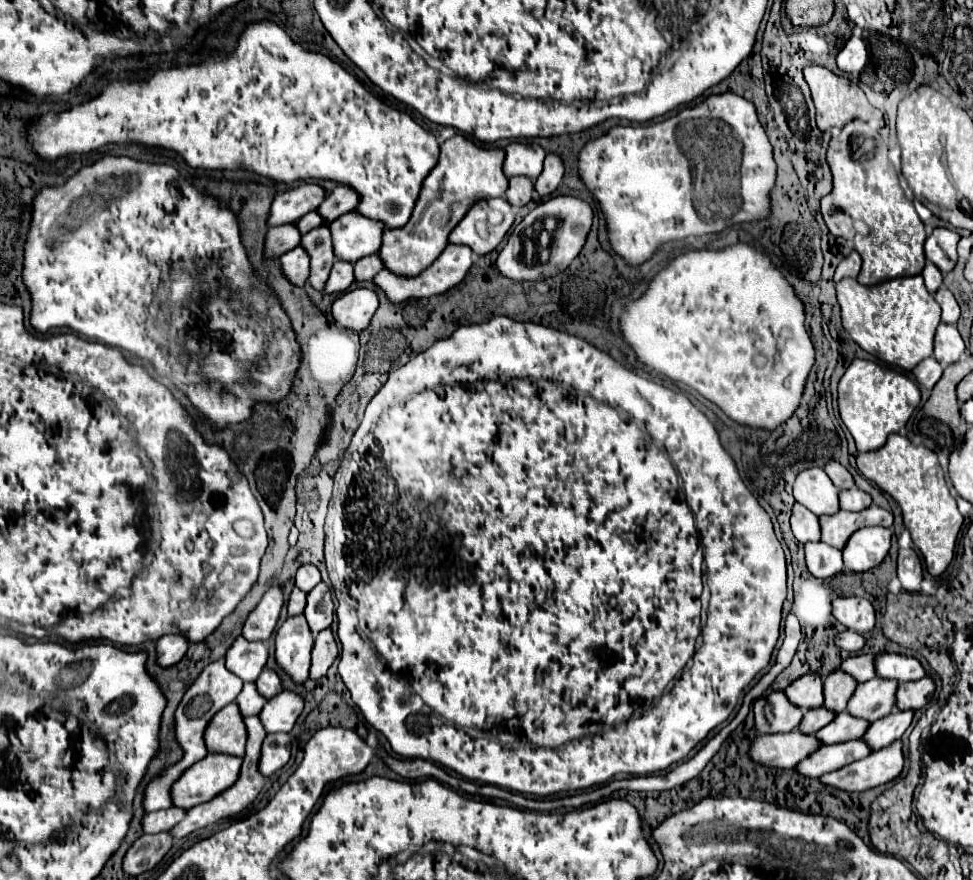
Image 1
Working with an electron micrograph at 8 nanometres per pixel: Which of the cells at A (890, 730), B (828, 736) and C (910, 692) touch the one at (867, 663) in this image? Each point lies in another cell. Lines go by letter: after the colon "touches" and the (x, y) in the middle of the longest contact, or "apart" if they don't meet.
A: apart
B: apart
C: apart

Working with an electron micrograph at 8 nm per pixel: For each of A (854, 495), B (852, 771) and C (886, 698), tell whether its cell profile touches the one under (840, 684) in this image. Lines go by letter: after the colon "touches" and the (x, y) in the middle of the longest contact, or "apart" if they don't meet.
A: apart
B: apart
C: touches (850, 696)

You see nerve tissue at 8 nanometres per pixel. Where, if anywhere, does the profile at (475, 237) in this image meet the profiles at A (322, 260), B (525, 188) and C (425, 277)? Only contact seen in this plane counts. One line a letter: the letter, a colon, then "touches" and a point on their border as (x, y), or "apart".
A: apart
B: touches (510, 204)
C: touches (464, 245)

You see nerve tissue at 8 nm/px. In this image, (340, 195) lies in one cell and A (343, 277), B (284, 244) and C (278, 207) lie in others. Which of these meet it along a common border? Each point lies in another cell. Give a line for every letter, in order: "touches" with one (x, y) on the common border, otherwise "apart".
A: apart
B: apart
C: touches (322, 202)

